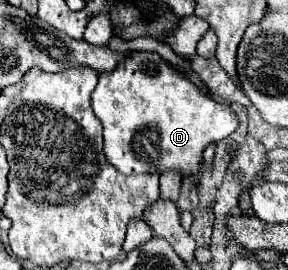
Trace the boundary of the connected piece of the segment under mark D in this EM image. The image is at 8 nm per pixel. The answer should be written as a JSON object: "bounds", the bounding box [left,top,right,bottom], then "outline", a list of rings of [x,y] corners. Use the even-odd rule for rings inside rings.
{"bounds":[92,52,236,178],"outline":[[[132,52],[112,72],[100,74],[98,86],[92,92],[92,108],[104,126],[104,152],[112,166],[122,174],[164,174],[168,170],[180,172],[184,178],[198,178],[202,172],[202,152],[210,144],[228,138],[236,128],[236,116],[204,96],[192,82],[172,70],[158,54]]]}

